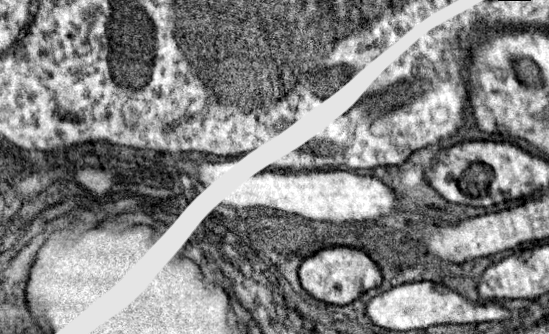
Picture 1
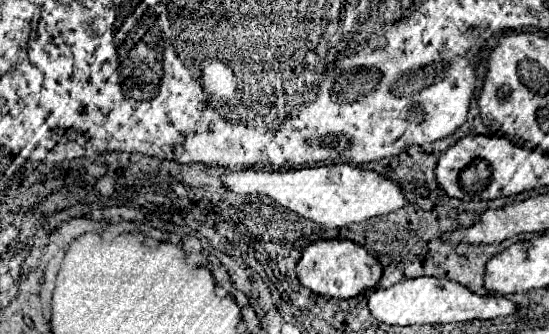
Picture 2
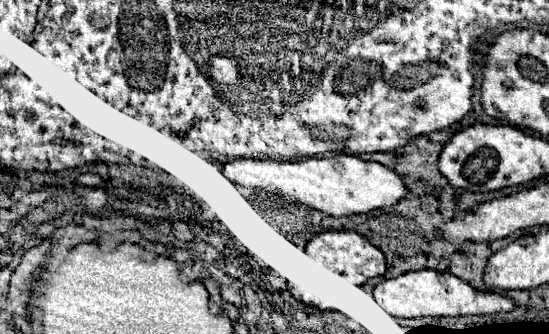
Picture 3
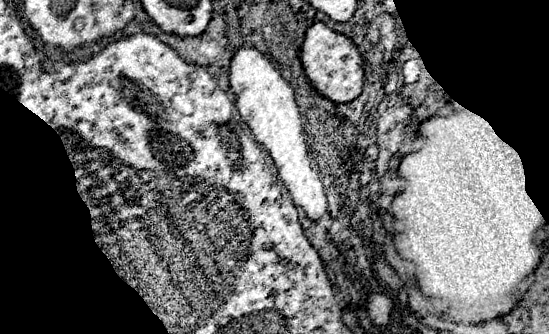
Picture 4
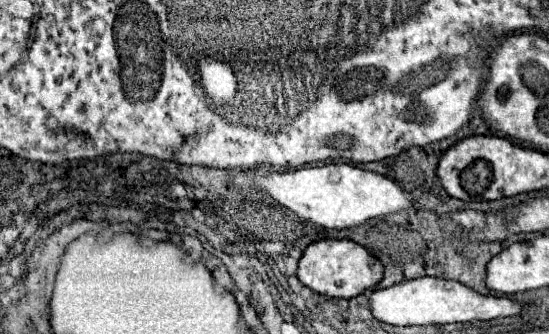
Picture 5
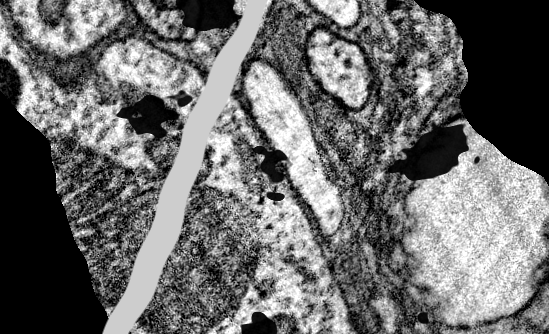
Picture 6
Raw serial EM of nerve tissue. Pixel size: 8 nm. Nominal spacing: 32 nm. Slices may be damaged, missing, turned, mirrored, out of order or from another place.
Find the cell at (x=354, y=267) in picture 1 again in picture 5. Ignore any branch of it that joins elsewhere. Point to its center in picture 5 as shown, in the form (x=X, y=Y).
(x=339, y=269)

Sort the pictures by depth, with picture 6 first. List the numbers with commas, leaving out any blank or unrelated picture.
6, 1, 4, 3, 2, 5

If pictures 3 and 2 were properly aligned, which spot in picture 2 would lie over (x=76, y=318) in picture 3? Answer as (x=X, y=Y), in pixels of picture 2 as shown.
(x=84, y=306)

